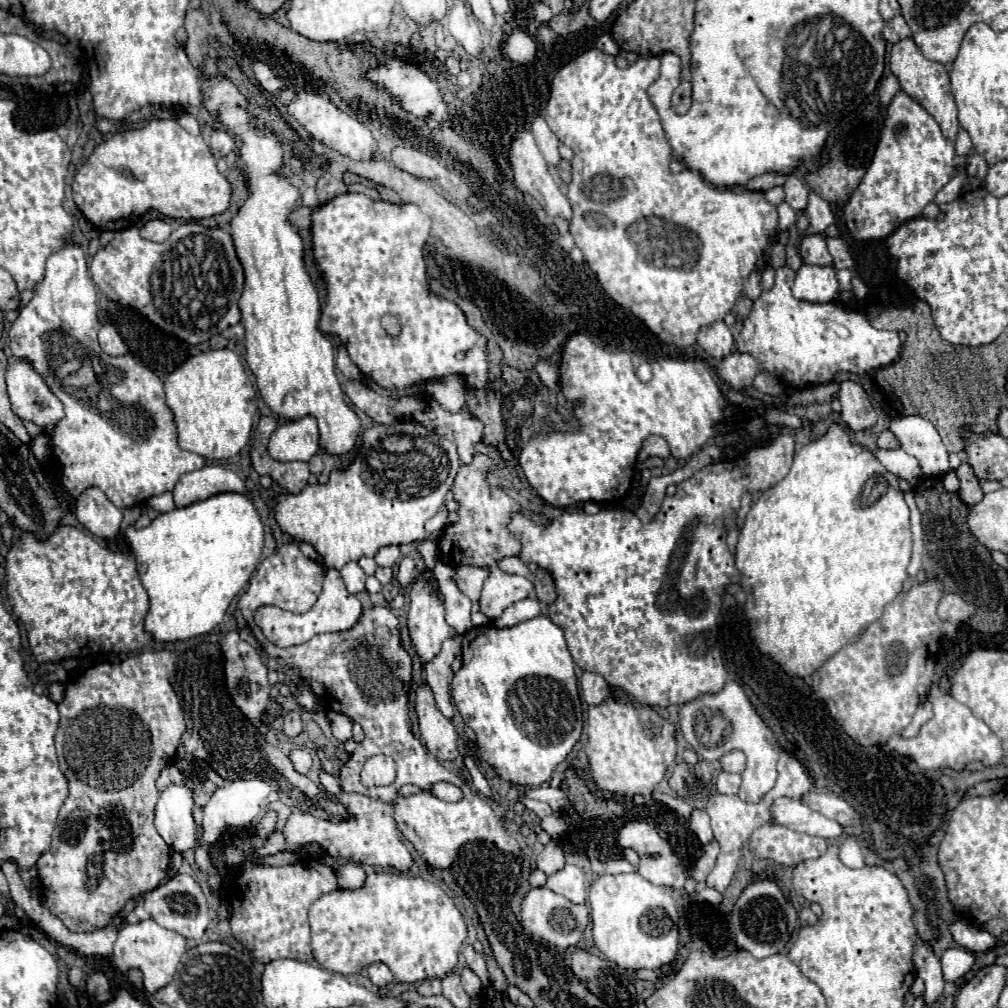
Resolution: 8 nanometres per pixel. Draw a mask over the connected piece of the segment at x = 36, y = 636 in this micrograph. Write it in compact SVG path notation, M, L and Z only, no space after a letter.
M60 525L46 541L22 531L6 555L6 593L14 615L28 633L30 649L40 663L94 653L132 653L152 643L152 637L144 631L148 595L138 579L134 553L104 547L76 527Z

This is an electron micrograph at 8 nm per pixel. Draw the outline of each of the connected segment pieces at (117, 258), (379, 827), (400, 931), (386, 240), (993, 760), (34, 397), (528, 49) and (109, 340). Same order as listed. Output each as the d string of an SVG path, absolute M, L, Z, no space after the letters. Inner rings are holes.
M190 221L178 225L172 231L172 235L162 243L138 237L136 227L120 229L114 233L114 239L106 247L98 249L88 269L94 283L100 287L102 293L106 293L110 301L140 311L148 321L158 325L162 331L172 333L186 343L204 343L210 337L222 333L226 327L240 323L238 299L244 289L244 273L228 229L210 229Z
M344 791L338 793L334 801L346 805L352 817L342 823L332 823L316 819L310 813L292 813L286 827L282 829L288 843L288 851L296 851L306 843L318 843L336 859L342 857L370 867L396 867L398 871L408 871L412 867L412 857L404 847L404 843L400 841L400 831L394 821L390 805L360 793L344 793Z
M370 871L366 883L358 891L338 889L320 897L310 907L312 949L314 959L328 971L350 975L360 973L370 963L382 961L394 973L394 983L420 983L430 977L446 977L458 963L458 951L466 941L466 923L452 903L452 899L434 883L404 873L376 873Z
M344 193L316 207L312 211L312 253L327 289L319 328L328 335L336 335L346 345L354 365L384 389L404 389L456 375L464 379L468 389L488 391L488 339L468 325L464 311L456 303L430 293L426 287L424 245L428 233L430 217L414 203L394 205L388 201L372 201L362 193ZM382 315L394 315L398 319L400 333L396 337L388 335L380 325ZM462 349L468 351L468 357L458 361L456 351Z
M940 695L934 701L934 715L920 727L920 733L916 737L906 739L902 735L894 735L888 741L888 747L892 751L898 751L902 757L914 759L920 769L950 767L954 771L962 771L970 761L982 761L986 767L1004 761L1002 741L990 731L984 721L974 717L972 711L966 705L958 703L952 695Z
M18 357L8 359L8 369L6 369L6 385L8 385L8 395L12 401L12 411L22 419L22 421L32 421L38 425L46 435L52 435L56 423L64 417L64 407L60 399L48 389L46 381L34 371L34 367Z
M514 29L502 47L502 53L514 63L532 63L536 57L536 39L524 29Z
M106 323L100 327L100 333L98 333L98 339L100 339L100 347L104 353L112 355L112 357L118 357L118 355L126 355L128 353L128 347L124 345L122 337L116 333L116 329Z

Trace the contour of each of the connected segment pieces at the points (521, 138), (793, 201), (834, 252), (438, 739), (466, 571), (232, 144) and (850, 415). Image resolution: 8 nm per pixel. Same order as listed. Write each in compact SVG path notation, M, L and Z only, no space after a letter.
M518 129L512 137L512 143L510 143L510 149L508 149L508 159L510 159L510 169L514 173L514 183L516 187L522 191L522 193L530 193L538 203L540 207L552 215L552 217L562 217L566 221L570 221L572 217L572 209L570 209L570 203L566 199L566 195L560 191L558 183L554 181L544 157L540 155L536 143L534 143L534 137L528 129Z
M790 175L784 183L784 193L786 193L786 203L794 209L794 211L804 211L808 205L808 193L810 189L794 175Z
M826 239L828 241L828 251L834 257L834 267L836 269L854 269L854 259L848 251L848 247L844 245L842 239Z
M430 689L416 691L416 711L422 741L428 747L428 751L434 753L440 761L454 761L460 755L456 745L456 727L438 711Z
M464 565L456 571L456 583L458 589L470 597L472 603L478 603L480 599L480 591L482 591L482 583L486 581L486 577L490 575L490 567L472 567L472 565Z
M212 129L212 133L210 133L210 149L212 149L212 155L216 159L220 159L220 157L226 157L230 151L236 149L236 141L228 131Z
M854 381L840 383L838 399L842 403L842 419L850 431L864 431L870 429L878 415L868 399L868 393Z

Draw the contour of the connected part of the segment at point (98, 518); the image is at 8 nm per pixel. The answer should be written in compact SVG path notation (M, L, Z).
M88 487L76 497L78 521L92 531L96 537L114 539L120 531L122 511L112 505L112 501L98 487Z

